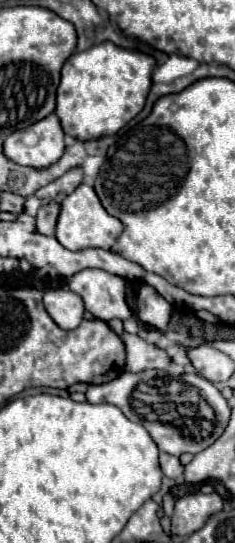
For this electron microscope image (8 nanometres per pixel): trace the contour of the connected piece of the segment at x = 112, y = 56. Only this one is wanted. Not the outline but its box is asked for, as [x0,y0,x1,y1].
[55,42,155,140]

